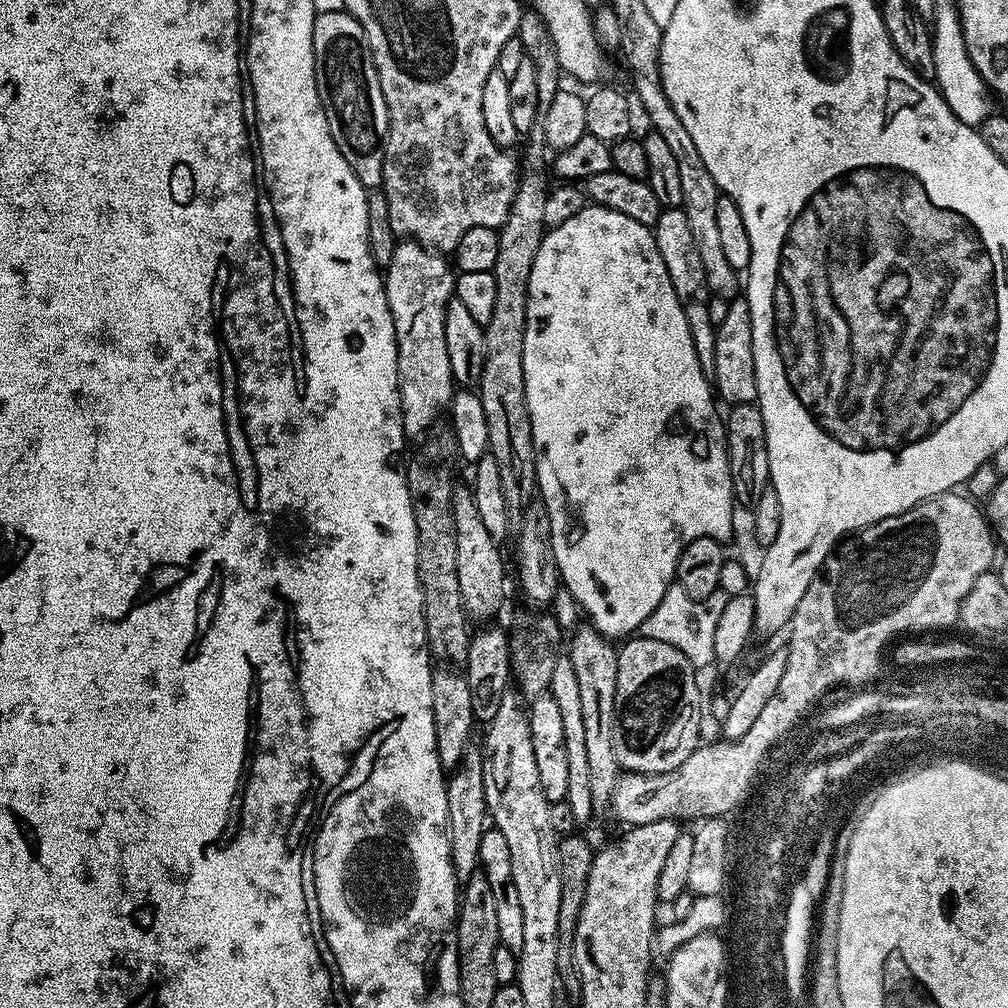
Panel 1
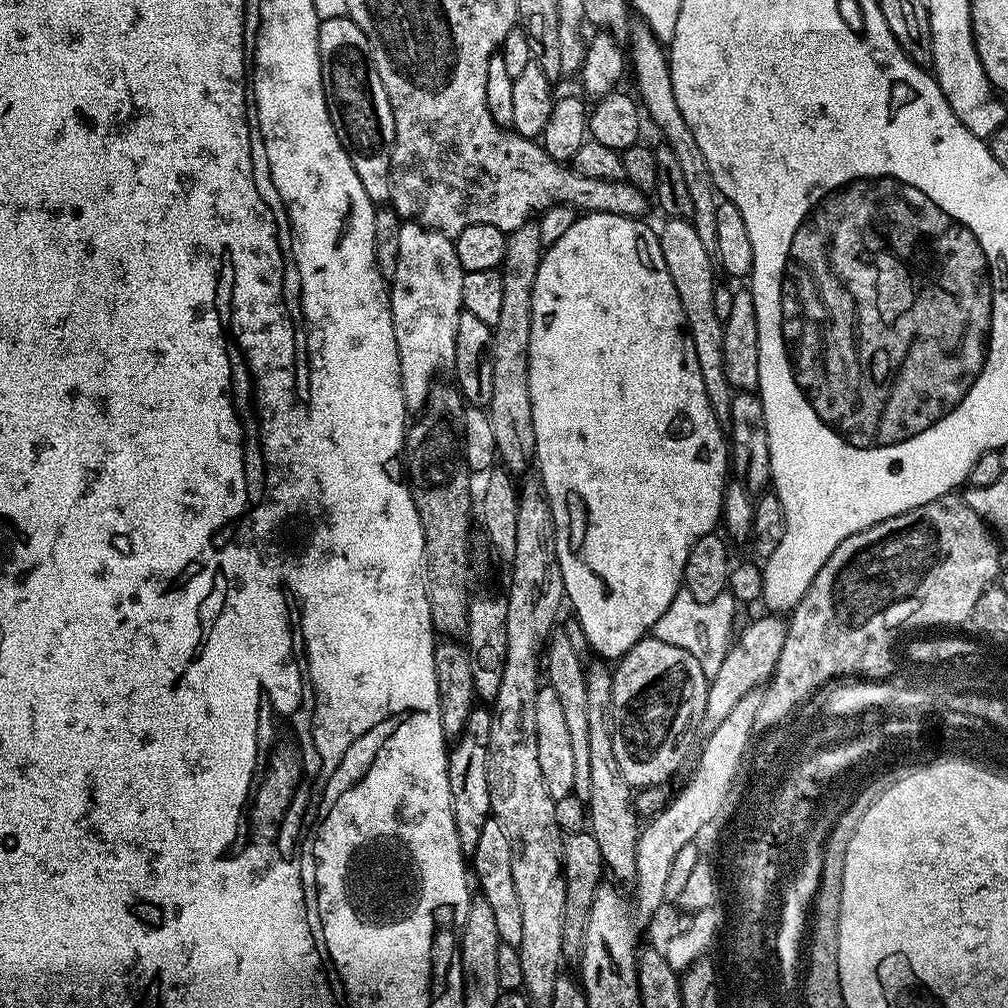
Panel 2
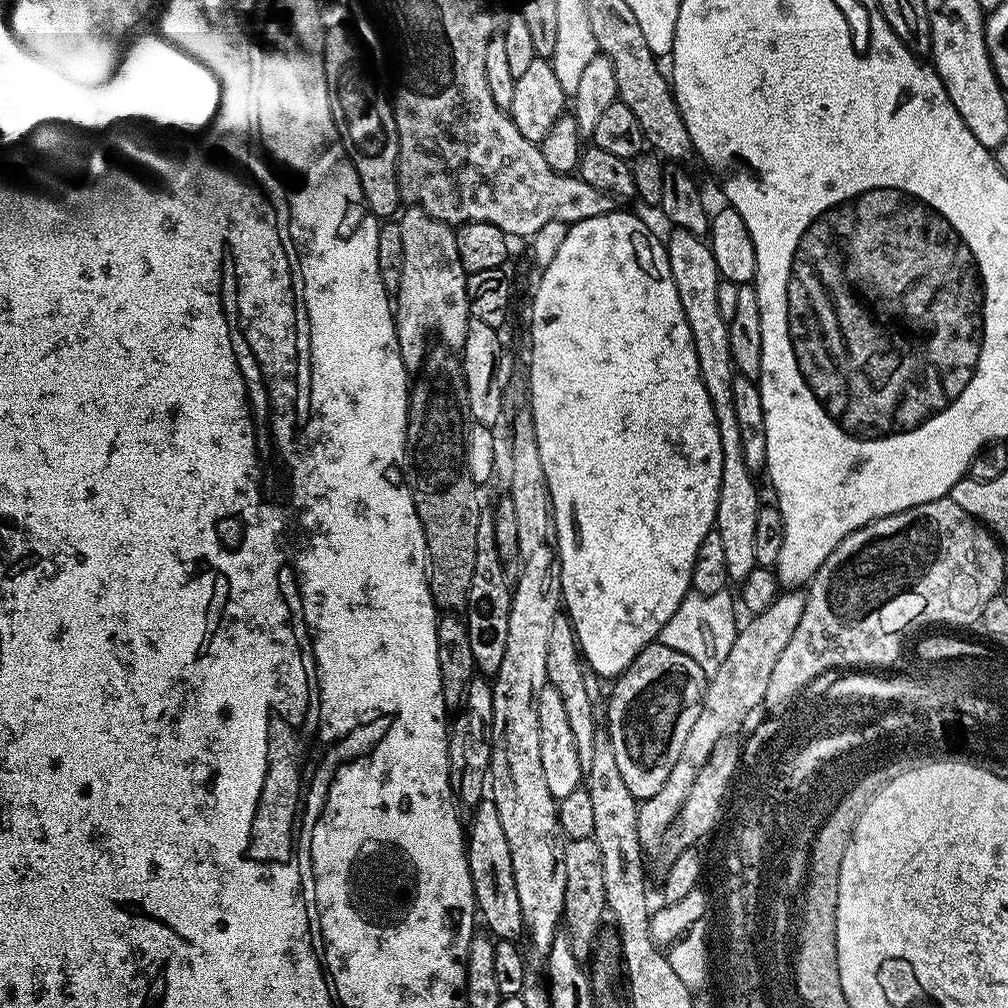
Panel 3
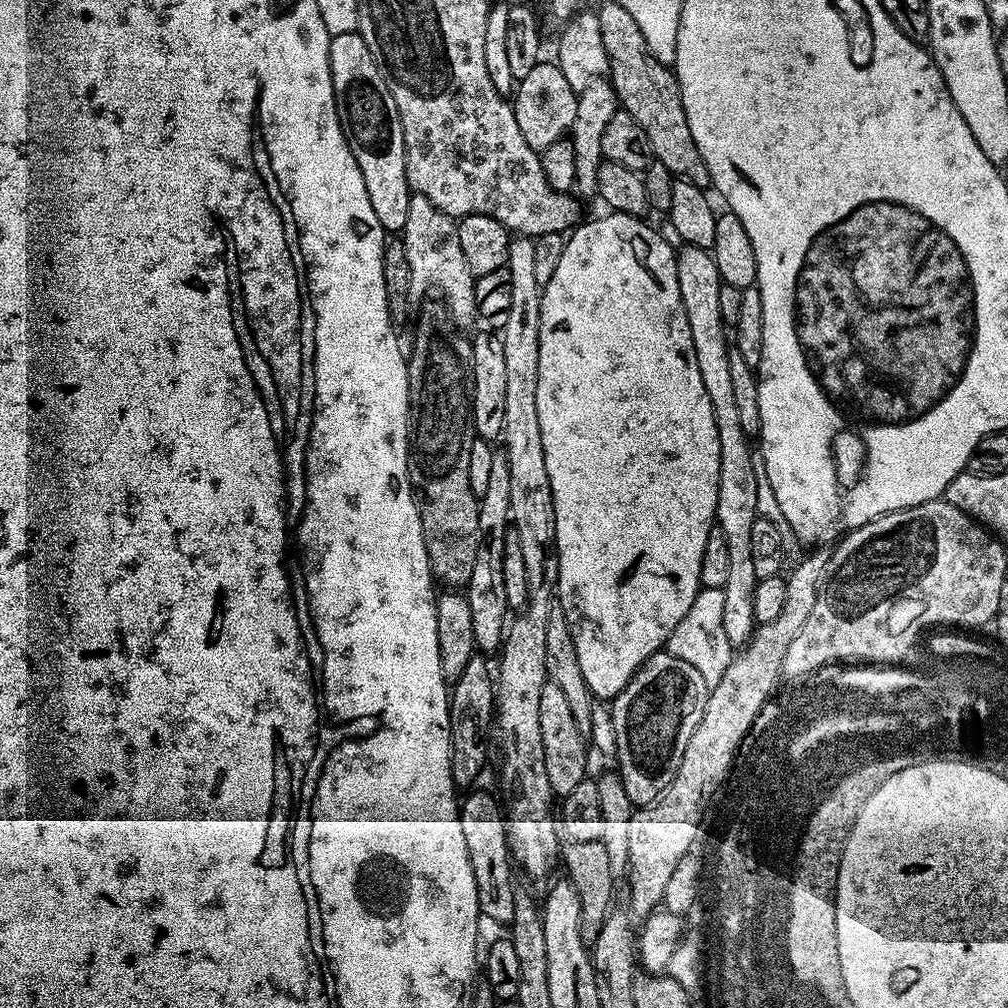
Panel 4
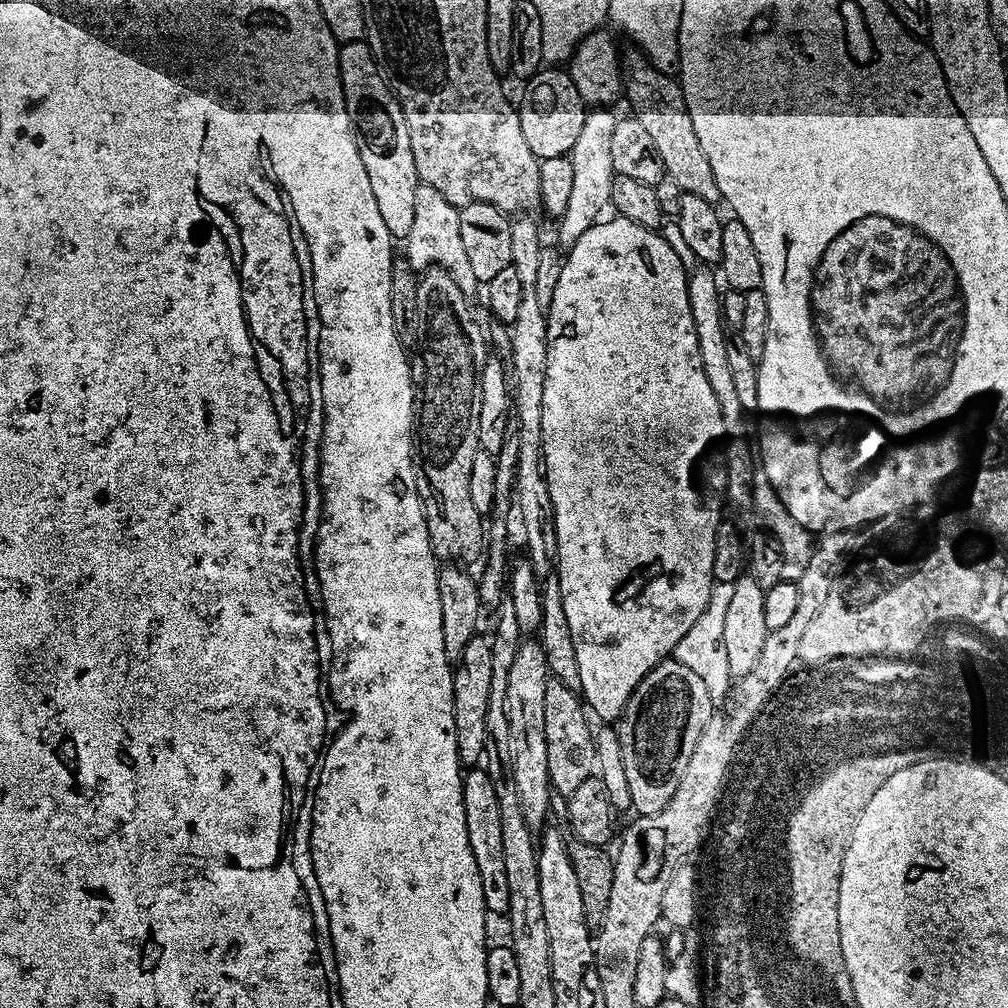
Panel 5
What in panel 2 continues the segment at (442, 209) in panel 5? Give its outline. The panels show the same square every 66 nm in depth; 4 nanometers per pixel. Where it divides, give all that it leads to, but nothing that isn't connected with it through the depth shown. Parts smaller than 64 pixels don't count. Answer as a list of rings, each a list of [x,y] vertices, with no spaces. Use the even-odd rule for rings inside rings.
[[[415,222],[402,223],[397,270],[390,280],[388,301],[398,346],[404,406],[409,413],[419,413],[424,407],[439,372],[454,369],[454,338],[458,334],[458,318],[464,306],[464,273],[453,237],[423,228]]]

